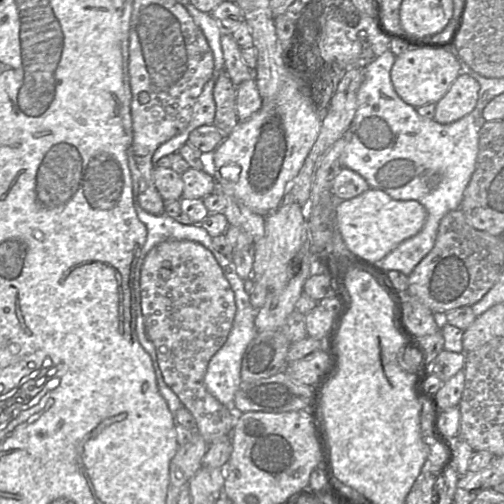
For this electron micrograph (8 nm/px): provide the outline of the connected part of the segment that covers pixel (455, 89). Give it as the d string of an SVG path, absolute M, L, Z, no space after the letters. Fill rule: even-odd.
M461 73L435 104L433 119L441 124L449 124L463 118L475 108L479 89L477 80Z

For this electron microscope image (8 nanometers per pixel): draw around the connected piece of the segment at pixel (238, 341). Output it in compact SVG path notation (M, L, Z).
M247 282L244 283L244 287L241 287L241 294L240 294L240 302L238 304L237 297L235 290L233 287L231 289L234 292L235 303L236 303L236 313L234 317L234 321L232 324L232 328L229 332L229 335L226 339L224 345L218 350L218 352L210 359L207 367L207 371L204 376L204 385L208 392L213 395L221 404L227 407L230 411L234 411L234 397L239 389L241 382L241 365L242 365L242 358L245 353L245 350L249 343L255 338L257 334L257 330L255 328L255 317L258 310L255 310L249 300L249 284Z

